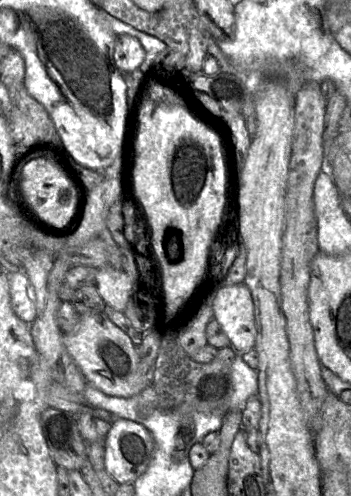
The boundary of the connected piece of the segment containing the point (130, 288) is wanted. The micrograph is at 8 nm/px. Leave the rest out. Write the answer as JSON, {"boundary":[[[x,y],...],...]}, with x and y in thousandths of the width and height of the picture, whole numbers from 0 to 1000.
{"boundary":[[[322,538],[274,540],[274,577],[302,615],[353,629],[365,607],[382,605],[393,579],[350,544]]]}

